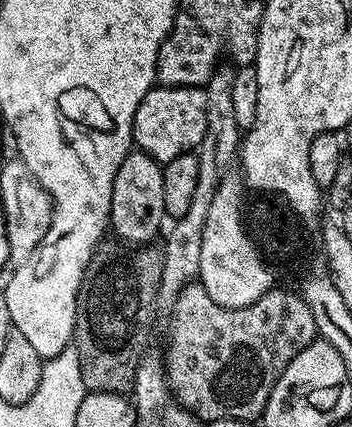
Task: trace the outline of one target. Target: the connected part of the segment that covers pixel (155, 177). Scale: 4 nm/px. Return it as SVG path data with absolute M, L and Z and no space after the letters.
M128 153L121 167L117 167L117 179L113 179L110 232L115 232L120 237L120 242L128 241L131 244L128 246L143 247L151 243L146 241L151 241L158 235L159 224L165 221L166 217L163 165L154 161L148 153Z

